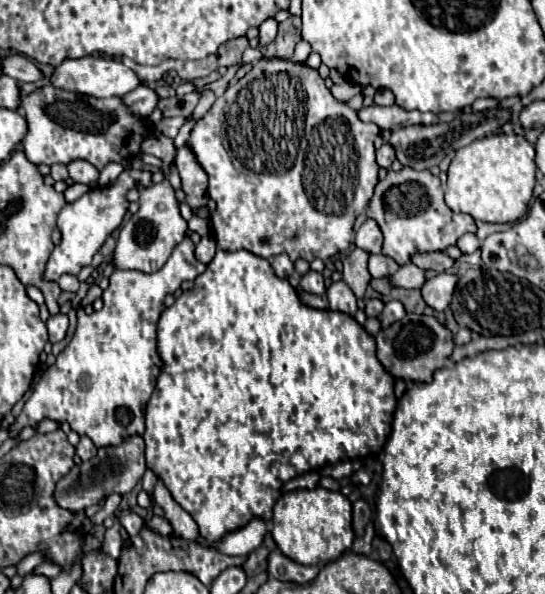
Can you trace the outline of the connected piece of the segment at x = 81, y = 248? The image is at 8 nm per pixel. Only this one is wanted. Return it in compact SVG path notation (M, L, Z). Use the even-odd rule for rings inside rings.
M123 171L113 187L101 187L97 191L89 191L75 203L69 203L63 207L63 211L59 213L59 219L57 219L57 227L59 227L63 239L51 253L51 259L49 259L45 275L43 275L45 281L57 281L65 273L77 275L85 265L91 265L93 255L101 249L105 239L123 223L123 217L129 207L125 193L129 189L133 189L137 183L149 187L151 175L145 171Z

